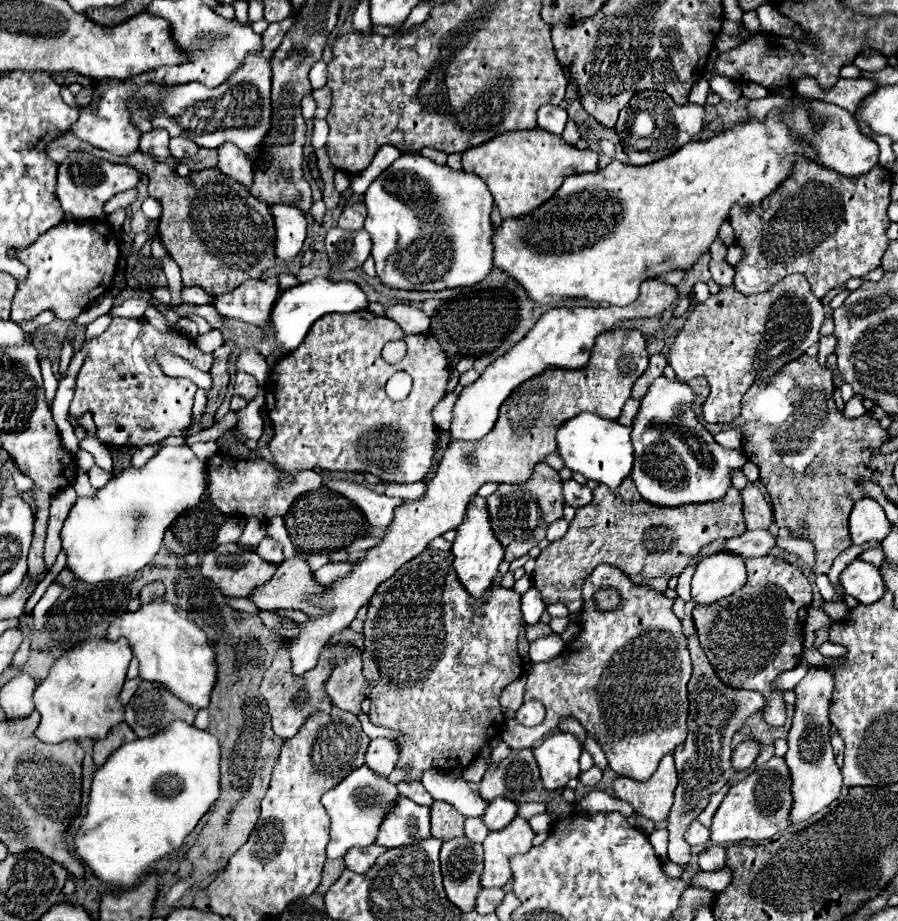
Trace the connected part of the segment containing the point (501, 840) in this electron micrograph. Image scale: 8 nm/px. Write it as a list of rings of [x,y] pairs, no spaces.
[[[516,816],[504,830],[490,832],[484,840],[484,872],[480,884],[484,888],[504,886],[510,878],[510,856],[524,854],[532,848],[534,832],[528,822]]]

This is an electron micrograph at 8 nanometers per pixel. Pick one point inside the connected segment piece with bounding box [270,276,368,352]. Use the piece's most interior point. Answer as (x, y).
(296, 309)

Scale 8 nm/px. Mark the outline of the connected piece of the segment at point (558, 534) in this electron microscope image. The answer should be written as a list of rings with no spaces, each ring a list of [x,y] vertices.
[[[560,518],[560,520],[552,522],[552,524],[546,528],[546,538],[548,538],[550,542],[554,542],[554,540],[562,538],[562,536],[566,534],[566,530],[568,530],[568,522],[566,522],[564,518]]]

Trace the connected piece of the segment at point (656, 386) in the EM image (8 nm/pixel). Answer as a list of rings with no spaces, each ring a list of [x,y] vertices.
[[[656,378],[644,398],[632,424],[634,468],[630,478],[644,500],[656,506],[704,504],[718,500],[730,486],[730,470],[742,468],[746,456],[742,450],[726,450],[714,444],[712,434],[692,412],[694,392],[678,380]]]

